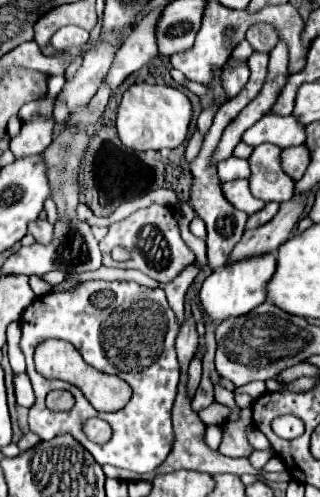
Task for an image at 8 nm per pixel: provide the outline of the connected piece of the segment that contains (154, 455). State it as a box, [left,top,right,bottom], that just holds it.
[20,280,180,472]

